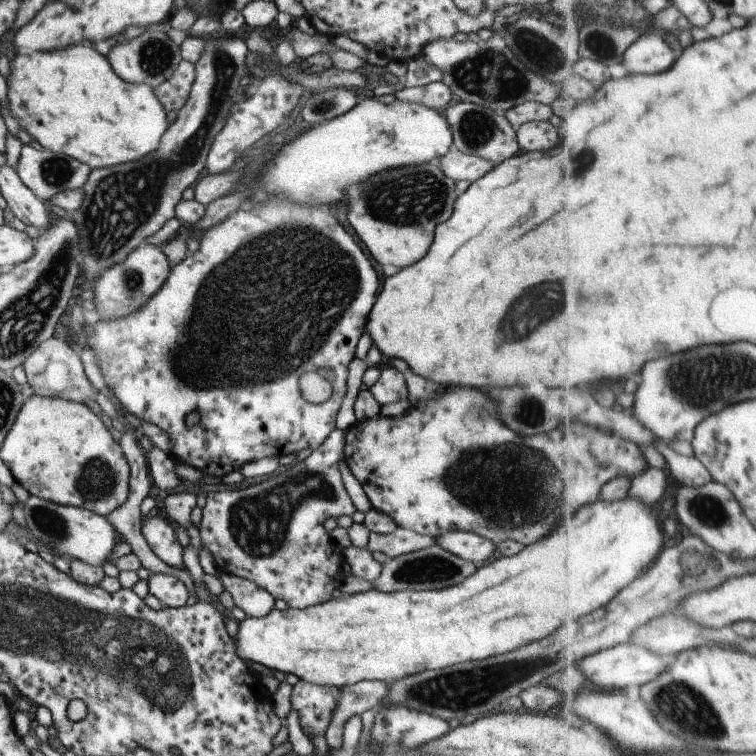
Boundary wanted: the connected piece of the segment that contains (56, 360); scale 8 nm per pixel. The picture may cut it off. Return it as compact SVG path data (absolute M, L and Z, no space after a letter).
M49 337L44 340L26 356L21 366L26 374L26 383L35 395L59 397L80 403L85 398L95 401L94 394L97 389L85 377L78 351L61 338Z

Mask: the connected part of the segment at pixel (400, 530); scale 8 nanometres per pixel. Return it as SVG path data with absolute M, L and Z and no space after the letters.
M397 527L391 533L386 534L369 531L365 548L369 552L381 552L387 558L392 559L396 556L427 548L435 543L434 538L429 535L417 534L404 527Z

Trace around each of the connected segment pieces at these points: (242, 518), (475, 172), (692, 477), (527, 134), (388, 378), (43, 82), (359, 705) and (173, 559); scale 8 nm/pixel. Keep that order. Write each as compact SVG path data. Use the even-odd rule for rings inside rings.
M333 429L305 460L287 466L281 474L246 488L213 490L205 495L206 502L196 529L200 546L210 552L220 573L252 582L274 600L283 600L292 609L304 609L329 599L331 591L341 582L343 560L341 548L330 540L322 522L327 517L343 514L350 517L354 512L338 469L338 462L343 460L343 445L344 432Z
M452 146L440 158L443 174L453 182L459 180L473 182L473 180L481 178L485 172L489 172L491 164L478 156L462 153L456 146Z
M667 444L661 446L659 452L669 465L670 475L678 485L686 487L702 487L712 480L709 469L696 457L686 457L671 450Z
M554 120L524 122L516 128L515 136L521 152L543 152L557 146L560 140Z
M381 366L377 370L377 380L368 389L379 406L389 404L389 402L408 400L405 379L395 368L383 368Z
M71 46L67 50L51 50L43 54L11 52L8 55L10 59L5 72L8 109L17 120L18 128L44 149L74 158L90 169L98 169L137 160L156 149L158 142L162 141L167 128L166 112L152 88L146 84L127 84L117 78L99 52Z
M359 681L340 688L331 720L324 732L327 748L337 750L341 746L343 723L349 716L375 709L387 696L388 681Z
M144 516L140 520L140 533L147 546L166 565L183 569L183 547L179 545L173 525L167 524L159 516Z

